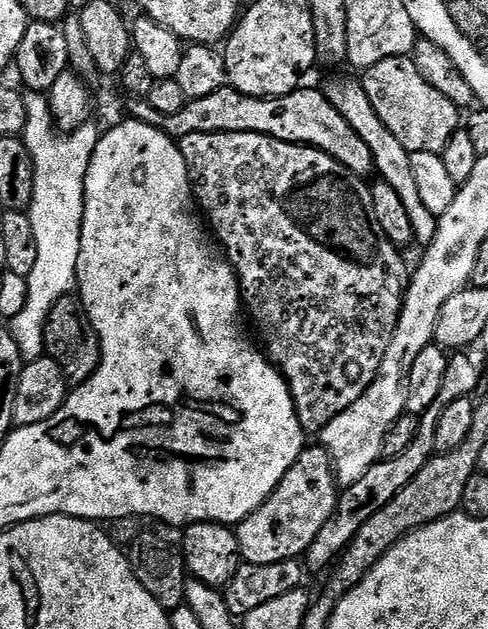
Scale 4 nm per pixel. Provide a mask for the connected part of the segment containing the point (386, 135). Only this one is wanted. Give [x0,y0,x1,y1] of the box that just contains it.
[323,72,438,246]

